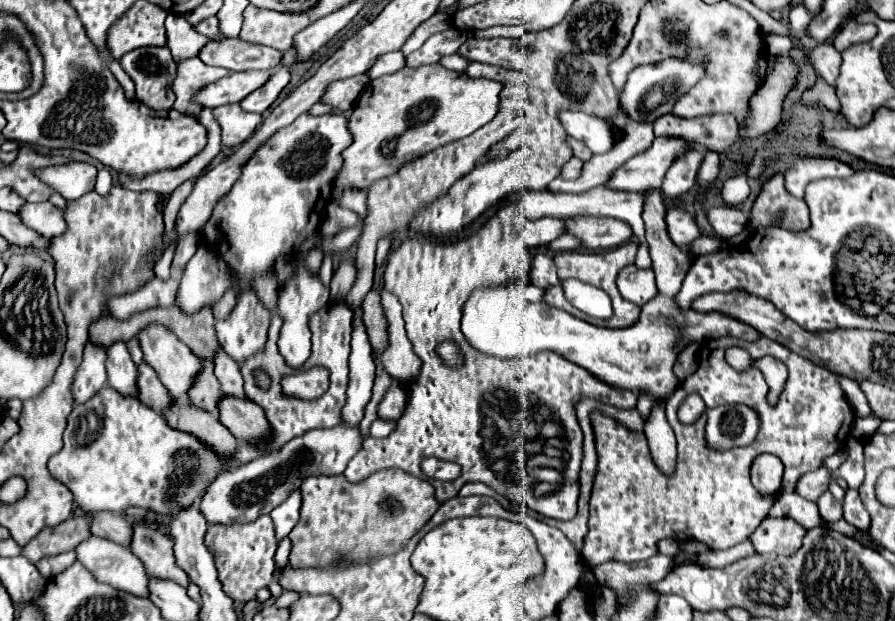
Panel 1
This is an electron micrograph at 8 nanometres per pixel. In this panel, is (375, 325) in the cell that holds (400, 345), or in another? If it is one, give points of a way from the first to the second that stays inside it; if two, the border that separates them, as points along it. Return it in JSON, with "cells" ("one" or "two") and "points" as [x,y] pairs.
{"cells":"two","points":[[373,352],[374,356],[378,356],[385,349],[386,345],[386,323],[385,319],[383,319],[384,313],[380,306],[380,298]]}

